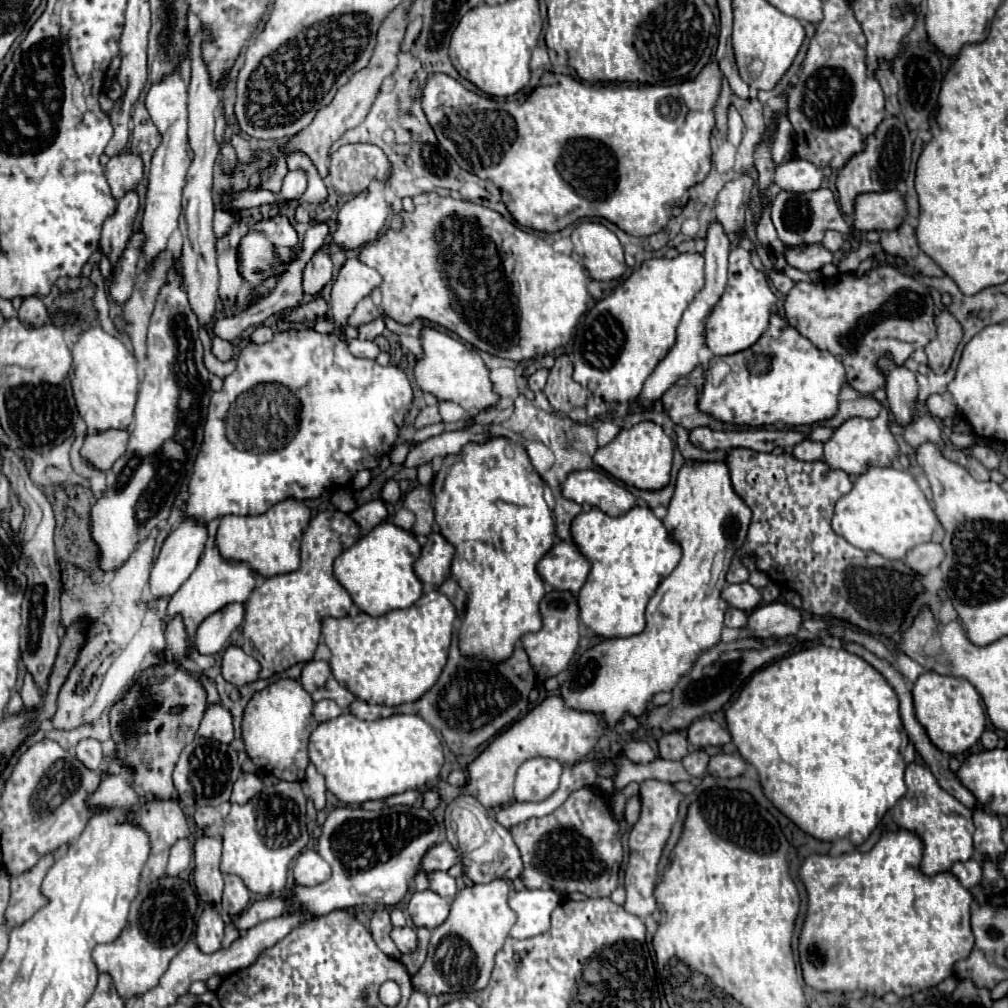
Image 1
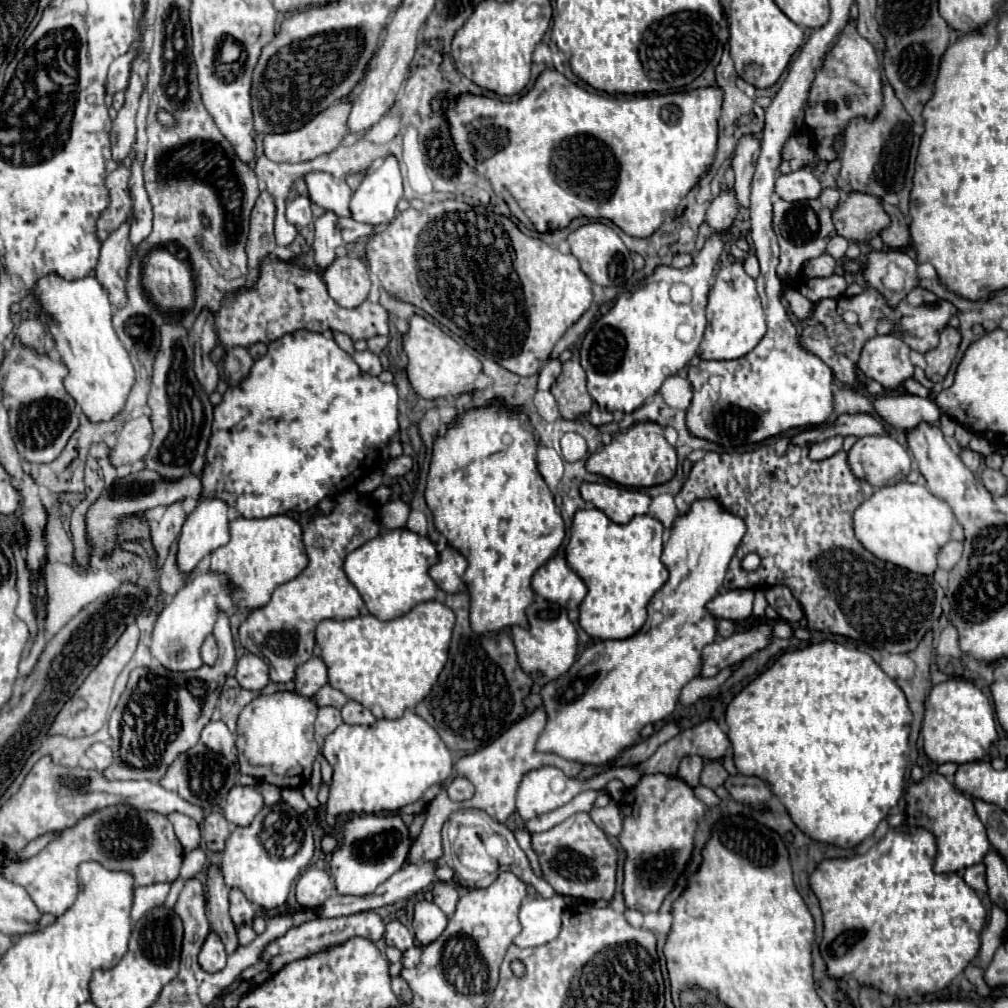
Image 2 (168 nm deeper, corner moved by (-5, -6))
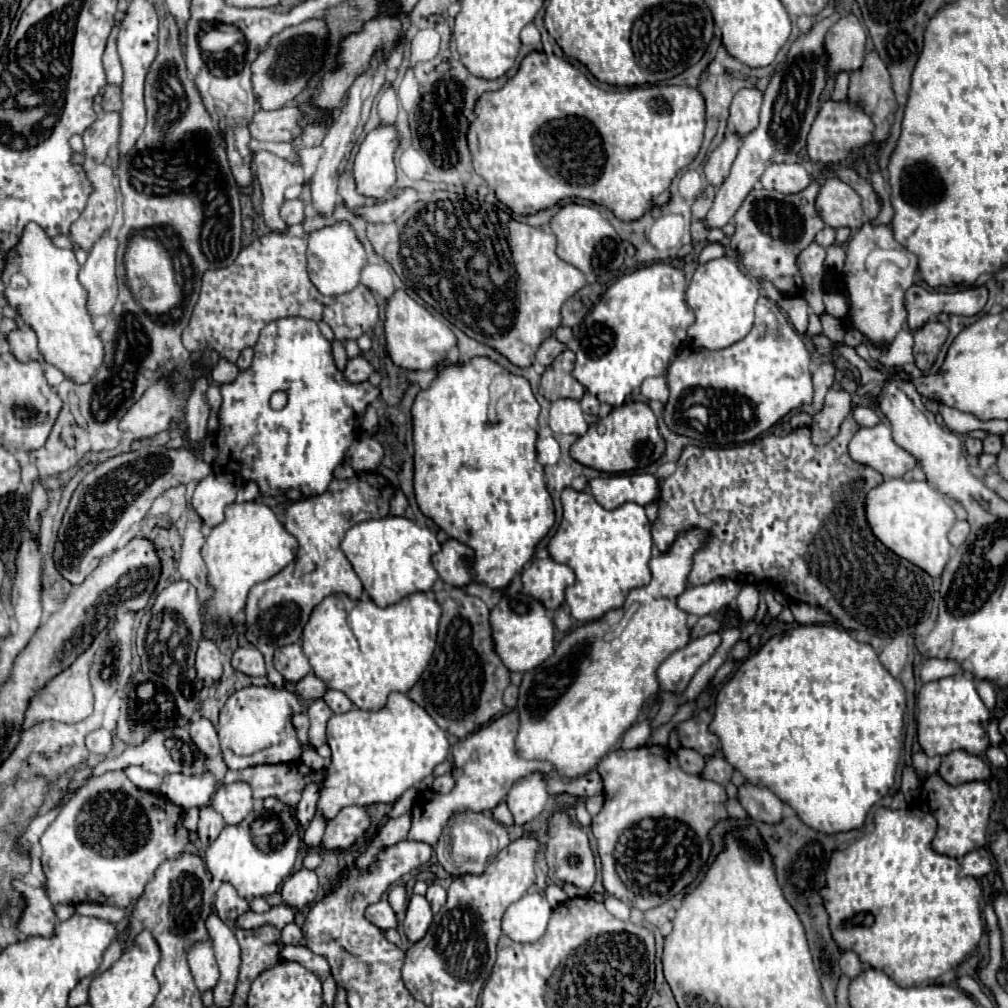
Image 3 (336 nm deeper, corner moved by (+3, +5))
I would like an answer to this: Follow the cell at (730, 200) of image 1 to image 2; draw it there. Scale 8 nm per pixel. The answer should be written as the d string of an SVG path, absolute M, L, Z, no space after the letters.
M746 135L738 143L736 153L732 157L732 167L734 167L734 173L736 173L734 193L736 193L740 207L750 205L750 187L752 187L752 175L754 175L754 165L758 161L758 153L760 153L758 137Z

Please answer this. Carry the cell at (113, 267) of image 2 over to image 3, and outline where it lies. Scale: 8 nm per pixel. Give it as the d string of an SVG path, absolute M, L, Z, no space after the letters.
M104 234L88 252L86 264L80 268L78 280L88 294L86 310L92 318L108 314L118 296L118 284L114 274L118 242L110 234Z

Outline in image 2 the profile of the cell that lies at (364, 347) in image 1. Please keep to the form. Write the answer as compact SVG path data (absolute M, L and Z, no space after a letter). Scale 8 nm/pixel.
M366 349L366 351L356 351L352 357L354 357L354 361L362 367L362 371L366 371L366 373L370 373L370 375L380 375L380 371L382 371L380 359L378 359L378 355L374 355L370 349Z

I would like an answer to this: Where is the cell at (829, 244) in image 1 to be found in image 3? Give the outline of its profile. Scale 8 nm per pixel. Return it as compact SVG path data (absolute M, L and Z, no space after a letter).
M826 226L824 230L820 230L820 232L816 234L816 242L818 242L820 246L828 248L828 246L832 246L832 244L834 244L834 236L836 236L836 230L834 230L834 228L830 228L830 226Z

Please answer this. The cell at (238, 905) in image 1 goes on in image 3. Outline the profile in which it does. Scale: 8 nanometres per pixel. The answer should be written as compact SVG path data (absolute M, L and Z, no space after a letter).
M224 882L220 886L220 890L216 892L216 902L214 902L214 908L218 912L218 918L222 922L236 922L238 916L242 916L244 912L250 910L248 902L244 898L240 898L234 890L232 884Z

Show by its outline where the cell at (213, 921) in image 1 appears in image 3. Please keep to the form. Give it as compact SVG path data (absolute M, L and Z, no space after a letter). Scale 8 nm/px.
M210 942L196 944L196 946L188 952L188 964L190 964L192 976L194 976L196 988L198 988L202 994L208 992L208 990L214 990L220 972L218 972L216 960L214 960L214 952L212 952Z

